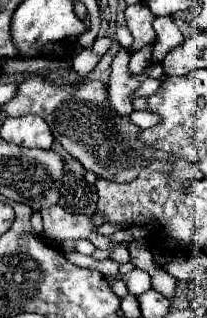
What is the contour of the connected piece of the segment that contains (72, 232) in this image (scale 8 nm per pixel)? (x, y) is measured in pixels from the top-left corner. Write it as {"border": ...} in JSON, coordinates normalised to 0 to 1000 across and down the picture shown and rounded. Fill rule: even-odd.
{"border":[[[256,651],[198,670],[208,708],[217,708],[217,739],[275,758],[324,758],[324,752],[420,752],[440,758],[469,783],[527,783],[536,752],[469,733],[469,708],[440,695],[440,682],[411,676],[343,676],[314,670],[295,651]]]}

